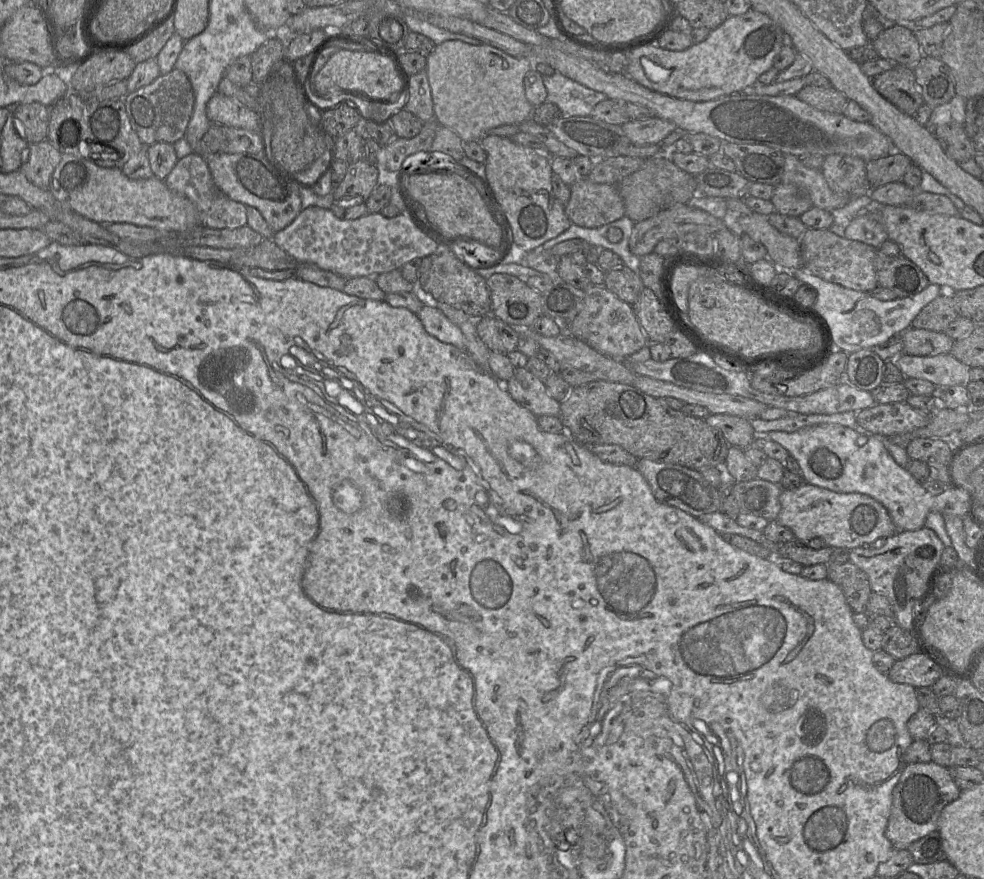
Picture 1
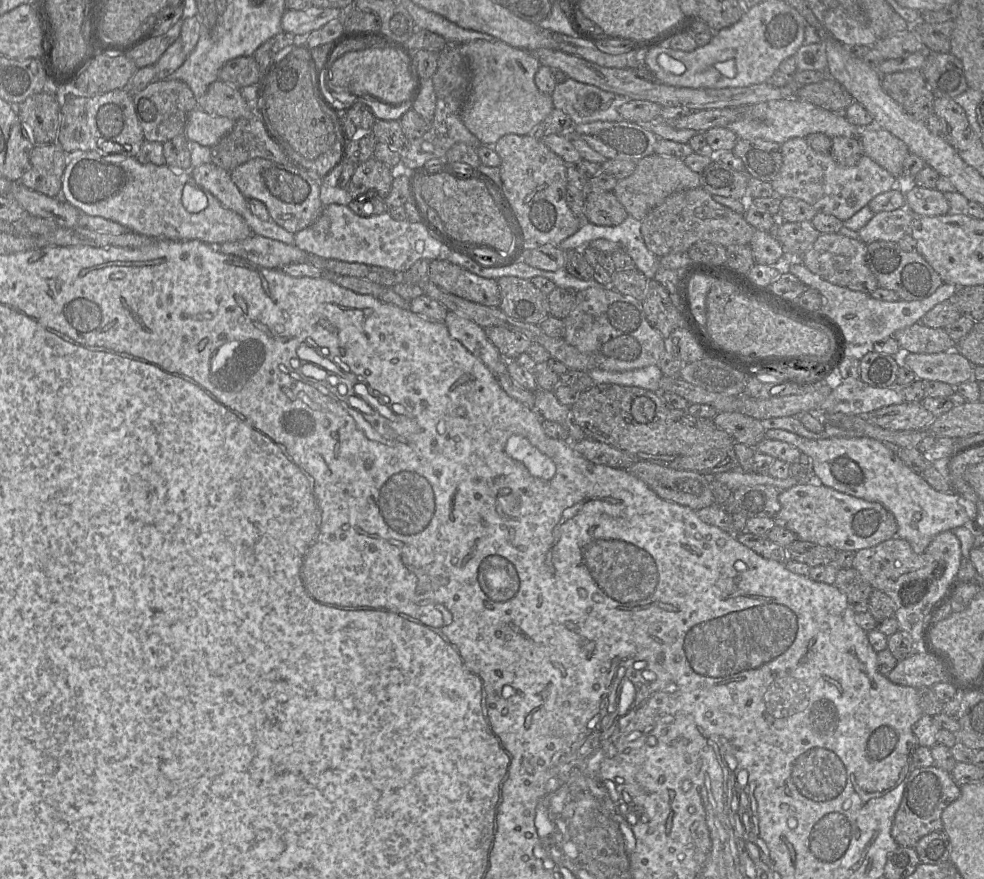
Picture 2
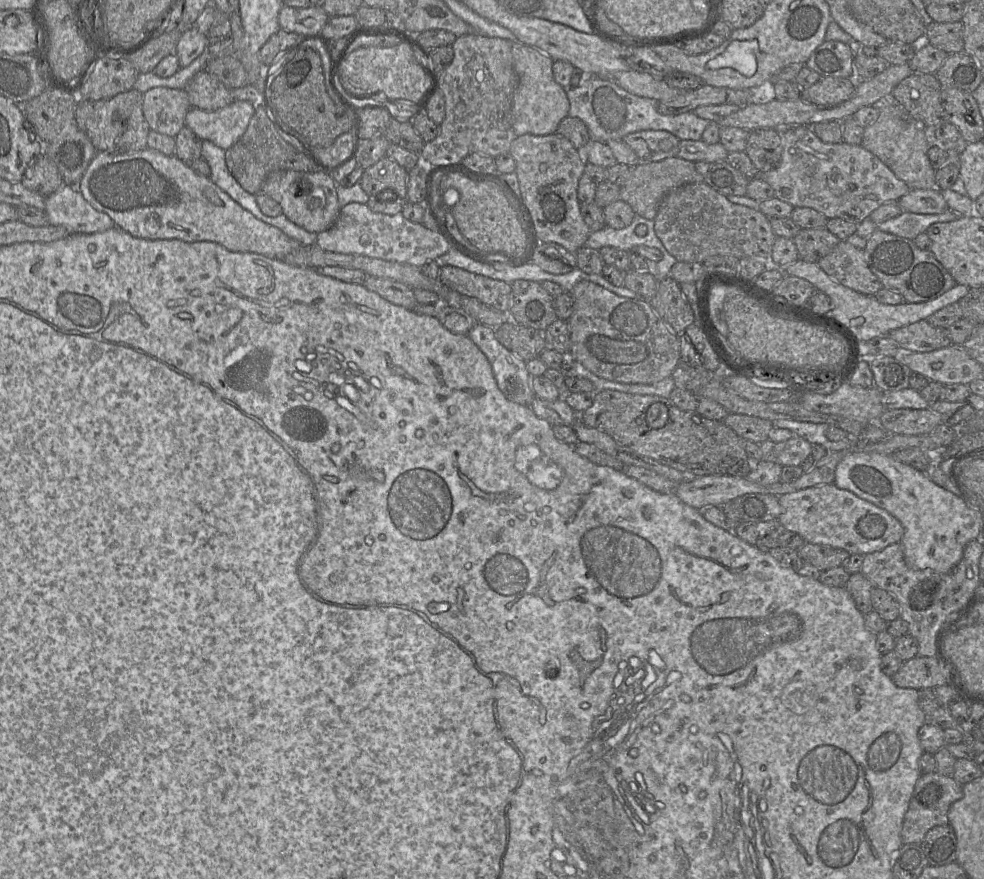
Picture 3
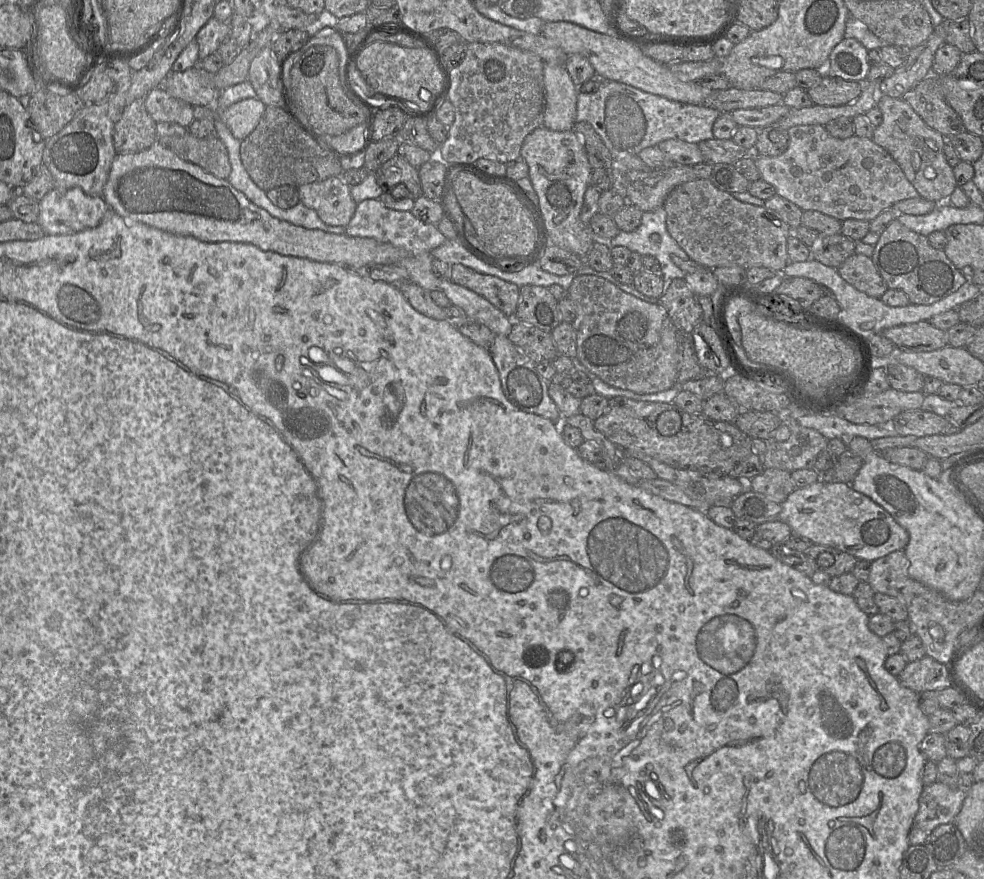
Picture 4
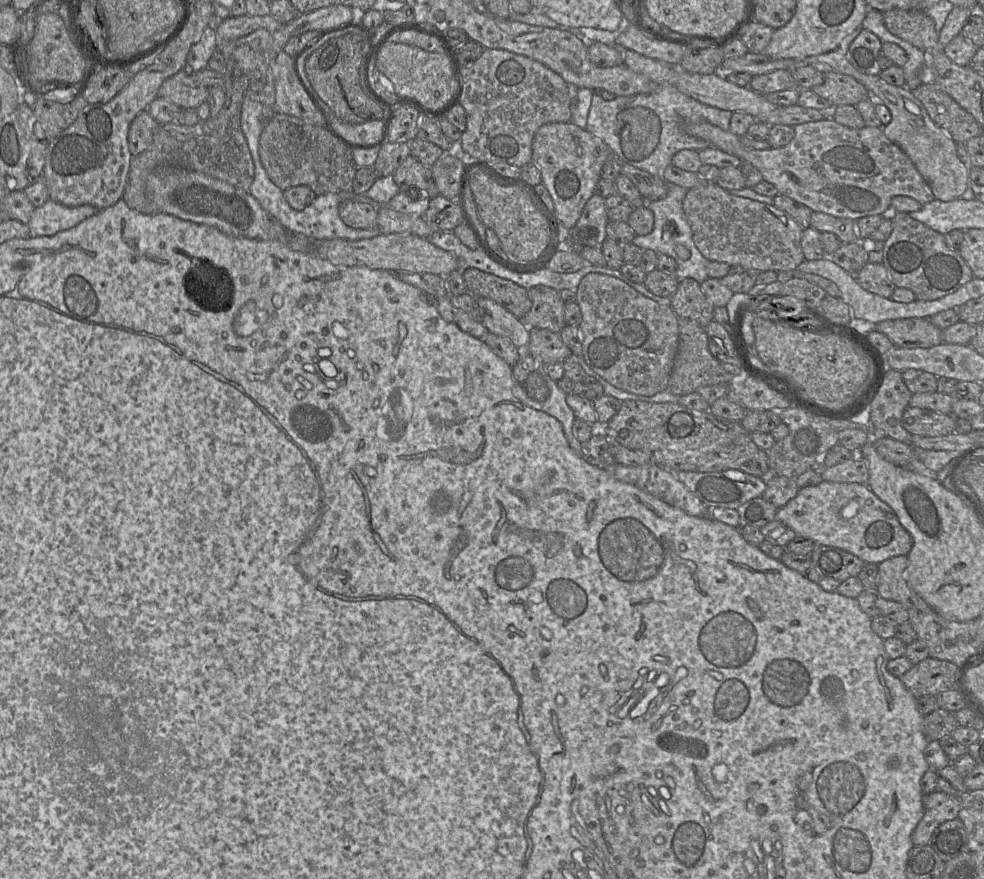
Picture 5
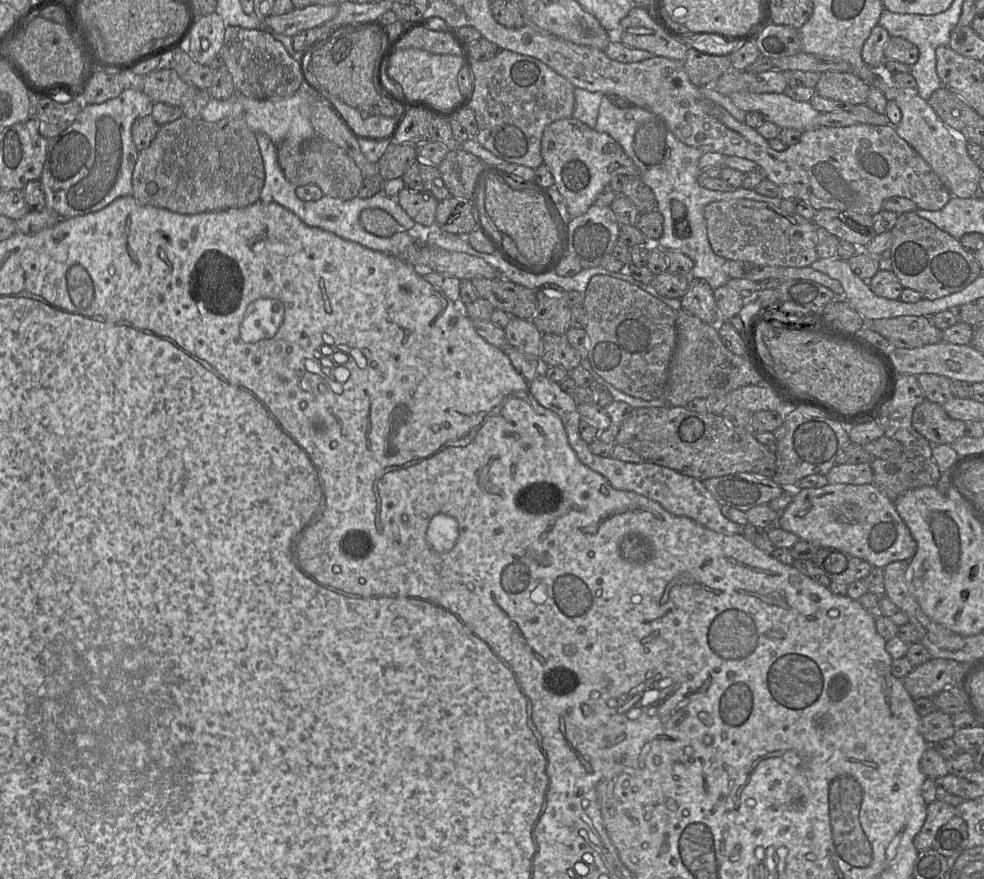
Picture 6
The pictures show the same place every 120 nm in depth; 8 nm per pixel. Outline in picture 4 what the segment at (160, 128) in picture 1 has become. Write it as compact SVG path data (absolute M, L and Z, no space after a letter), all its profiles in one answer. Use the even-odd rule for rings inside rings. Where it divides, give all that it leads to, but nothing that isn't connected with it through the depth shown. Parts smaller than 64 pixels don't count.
M161 87L152 89L145 96L146 110L158 122L173 122L188 127L194 118L193 106L173 97Z

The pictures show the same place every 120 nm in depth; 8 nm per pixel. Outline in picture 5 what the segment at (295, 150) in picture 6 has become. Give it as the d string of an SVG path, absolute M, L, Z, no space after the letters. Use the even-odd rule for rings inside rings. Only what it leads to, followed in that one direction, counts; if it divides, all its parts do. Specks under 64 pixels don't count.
M275 113L265 123L258 152L268 177L282 191L301 185L308 186L317 196L351 191L358 169L352 147L329 127L319 127L284 113Z

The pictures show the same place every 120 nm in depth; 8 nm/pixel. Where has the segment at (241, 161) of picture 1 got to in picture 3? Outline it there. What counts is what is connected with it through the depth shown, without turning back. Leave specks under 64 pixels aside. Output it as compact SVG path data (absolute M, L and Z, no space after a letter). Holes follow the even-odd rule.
M280 170L265 180L259 194L264 194L279 203L282 214L296 225L309 232L319 233L331 228L338 219L341 205L338 201L337 187L332 173L327 170Z

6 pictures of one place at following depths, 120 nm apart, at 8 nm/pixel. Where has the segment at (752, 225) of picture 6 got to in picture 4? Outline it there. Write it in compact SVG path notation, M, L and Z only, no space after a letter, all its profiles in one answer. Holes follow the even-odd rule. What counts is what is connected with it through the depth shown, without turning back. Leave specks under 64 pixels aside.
M697 178L675 187L664 201L670 236L697 264L707 268L765 267L782 273L789 263L787 240L791 227L765 207L744 203L718 189L709 179Z

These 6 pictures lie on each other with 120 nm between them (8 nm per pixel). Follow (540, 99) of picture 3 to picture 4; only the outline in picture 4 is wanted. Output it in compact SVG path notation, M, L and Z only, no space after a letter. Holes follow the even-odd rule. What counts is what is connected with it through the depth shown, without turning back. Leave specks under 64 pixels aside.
M545 63L545 106L542 126L558 132L572 130L577 114L577 85L563 66Z

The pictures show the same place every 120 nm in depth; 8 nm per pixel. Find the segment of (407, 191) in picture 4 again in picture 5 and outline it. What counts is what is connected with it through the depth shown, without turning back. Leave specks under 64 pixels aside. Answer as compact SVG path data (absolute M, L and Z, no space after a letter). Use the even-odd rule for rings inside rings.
M413 156L405 159L392 176L400 189L399 192L416 189L430 199L440 195L431 167L423 165Z

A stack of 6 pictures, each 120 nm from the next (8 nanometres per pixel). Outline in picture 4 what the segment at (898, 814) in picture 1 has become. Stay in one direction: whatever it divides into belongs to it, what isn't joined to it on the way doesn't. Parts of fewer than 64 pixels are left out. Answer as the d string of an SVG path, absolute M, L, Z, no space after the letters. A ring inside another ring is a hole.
M936 781L924 786L919 797L919 809L909 832L910 845L925 845L932 831L942 824L954 823L966 792Z

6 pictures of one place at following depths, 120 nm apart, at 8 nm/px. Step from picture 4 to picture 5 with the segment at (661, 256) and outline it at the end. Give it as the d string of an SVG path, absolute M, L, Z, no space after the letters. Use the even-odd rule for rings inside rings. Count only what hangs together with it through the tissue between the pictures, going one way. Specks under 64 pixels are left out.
M672 183L667 184L668 192L664 198L646 202L646 206L654 214L653 230L647 235L636 235L632 240L632 244L642 249L653 250L657 254L668 255L677 263L675 276L679 280L692 278L701 284L709 278L707 274L707 265L710 261L707 260L695 246L690 224L682 208L683 200L688 189Z

